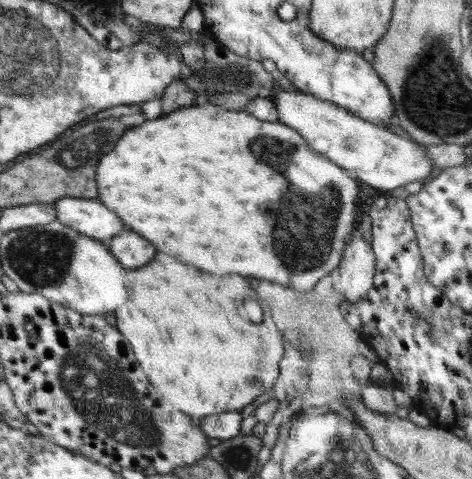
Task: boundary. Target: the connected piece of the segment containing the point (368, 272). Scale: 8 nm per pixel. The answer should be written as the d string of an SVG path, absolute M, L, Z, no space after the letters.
M358 231L352 232L350 242L342 252L342 262L330 274L332 289L348 302L356 302L373 286L375 254Z

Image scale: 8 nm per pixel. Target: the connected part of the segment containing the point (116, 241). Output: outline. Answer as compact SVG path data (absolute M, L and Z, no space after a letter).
M134 232L120 233L107 243L109 249L127 270L146 266L158 252L154 244L150 244L146 238Z

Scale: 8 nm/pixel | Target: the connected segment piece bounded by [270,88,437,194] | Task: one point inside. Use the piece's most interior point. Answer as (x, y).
(383, 160)

